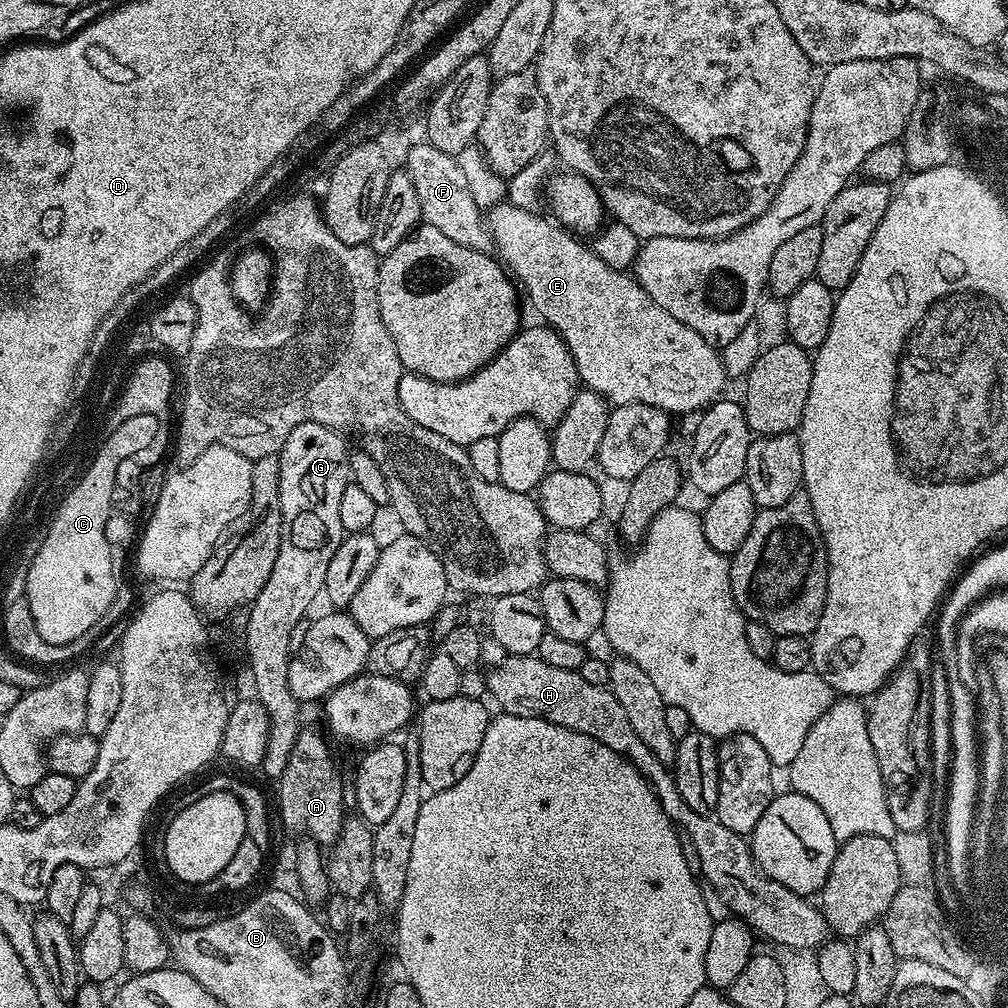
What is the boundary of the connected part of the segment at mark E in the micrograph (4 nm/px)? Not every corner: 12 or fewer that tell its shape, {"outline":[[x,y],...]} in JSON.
{"outline":[[530,208],[486,227],[580,384],[674,416],[721,353]]}

